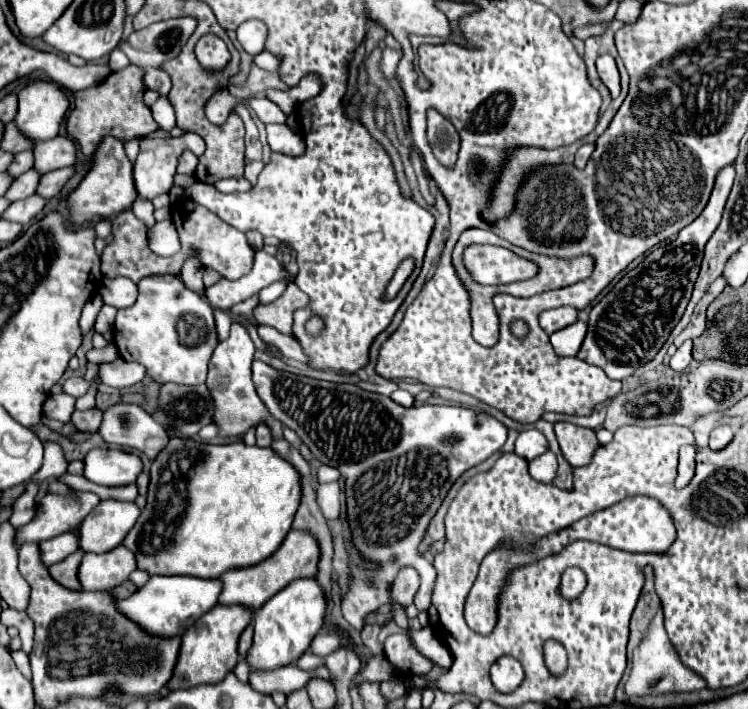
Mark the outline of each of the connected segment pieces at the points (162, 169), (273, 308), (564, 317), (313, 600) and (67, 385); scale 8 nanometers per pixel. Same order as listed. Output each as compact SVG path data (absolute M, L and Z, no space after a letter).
M186 134L186 136L180 136L180 138L172 138L172 140L142 138L142 142L140 142L140 154L138 154L136 162L134 162L134 184L136 184L138 198L152 200L158 194L166 194L170 190L172 176L176 172L176 162L178 162L178 156L182 154L184 148L190 148L196 156L202 156L204 150L206 150L206 144L196 134Z
M291 283L276 302L268 306L256 306L254 316L260 324L268 324L284 334L292 334L292 312L308 306L309 302L310 298Z
M562 306L562 308L554 308L554 310L546 310L540 314L540 326L546 334L552 334L556 330L562 330L570 324L574 324L578 320L578 312L570 306Z
M314 578L294 580L288 588L280 590L272 600L264 604L254 616L254 642L246 654L246 662L252 670L276 670L296 662L310 646L312 638L324 624L326 600L322 588Z
M70 378L70 380L64 382L64 392L78 398L78 396L86 394L90 390L90 386L92 386L92 382L88 382L84 378Z

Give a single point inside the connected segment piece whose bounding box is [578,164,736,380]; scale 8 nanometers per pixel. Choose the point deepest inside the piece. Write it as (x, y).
(617, 340)

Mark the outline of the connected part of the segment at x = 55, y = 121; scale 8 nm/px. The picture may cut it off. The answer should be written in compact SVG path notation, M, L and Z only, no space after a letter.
M40 80L18 94L18 114L14 122L32 144L38 144L58 136L66 110L66 90L54 82Z

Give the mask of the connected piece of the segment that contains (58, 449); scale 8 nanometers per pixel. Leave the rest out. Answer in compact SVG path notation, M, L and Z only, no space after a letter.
M46 440L44 442L44 464L42 468L32 476L32 480L48 480L48 478L58 478L60 474L66 472L66 456L64 456L64 450L58 442L52 442L52 440Z

